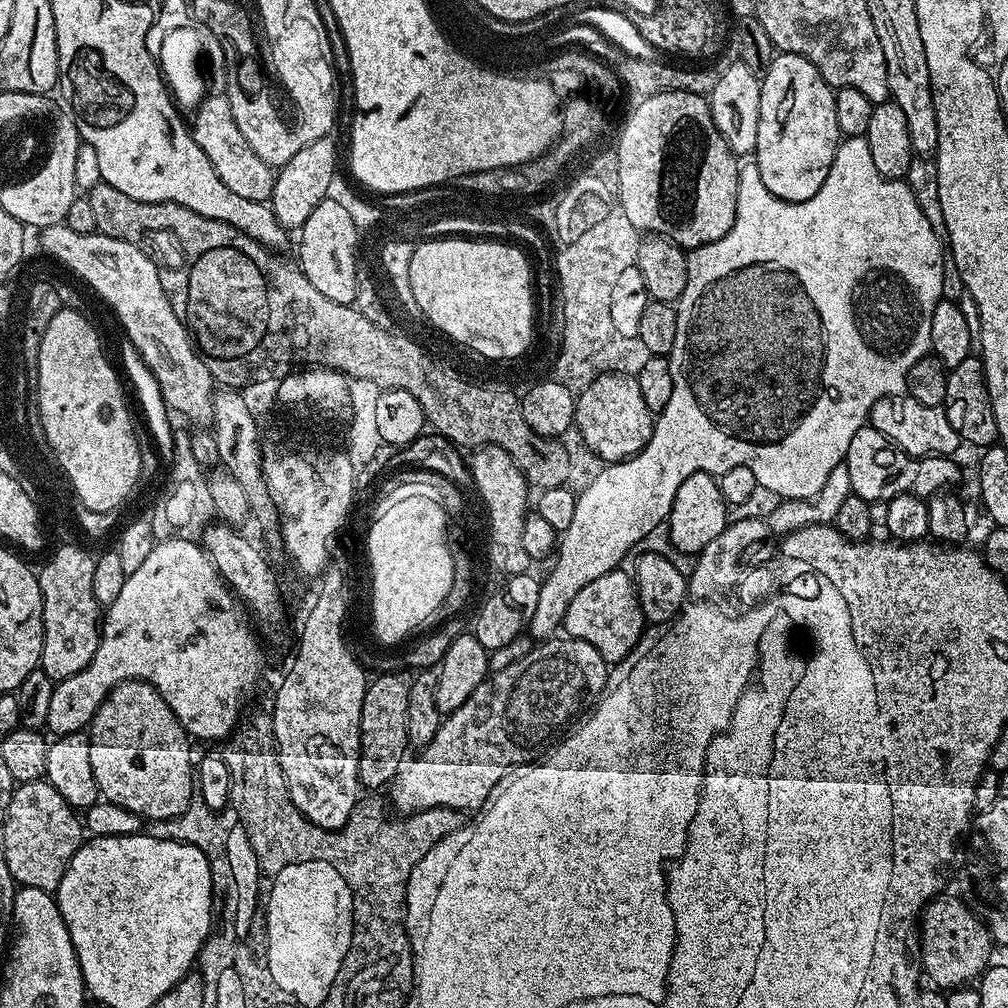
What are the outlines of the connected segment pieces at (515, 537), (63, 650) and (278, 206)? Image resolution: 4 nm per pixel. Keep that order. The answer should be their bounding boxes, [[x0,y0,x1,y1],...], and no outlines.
[[470,444,530,577],[38,546,102,682],[270,135,338,230]]

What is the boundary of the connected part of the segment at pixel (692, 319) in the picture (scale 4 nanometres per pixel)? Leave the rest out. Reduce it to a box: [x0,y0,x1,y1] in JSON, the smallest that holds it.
[527,136,946,642]

